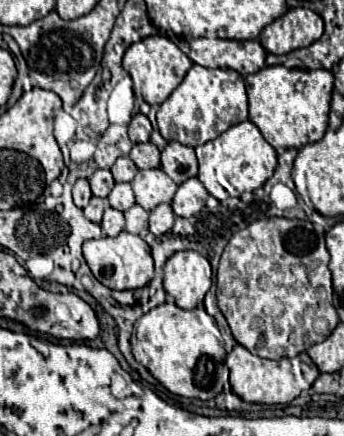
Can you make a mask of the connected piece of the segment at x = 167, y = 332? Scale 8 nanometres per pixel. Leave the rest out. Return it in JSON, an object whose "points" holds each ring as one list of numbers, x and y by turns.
{"points":[[172,301,154,307,150,315,142,315,142,319,134,323,132,355,174,395,210,401,224,389,224,341,214,317,210,317,204,307,184,311]]}

